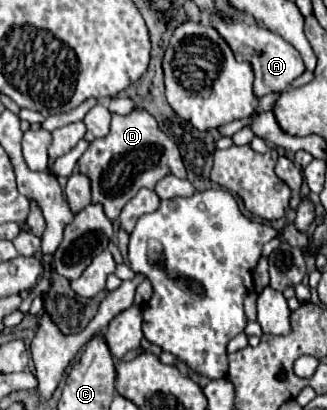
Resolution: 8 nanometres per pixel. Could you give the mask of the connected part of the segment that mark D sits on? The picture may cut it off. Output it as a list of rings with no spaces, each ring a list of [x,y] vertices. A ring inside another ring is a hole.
[[[141,109],[129,115],[113,115],[107,137],[93,141],[79,159],[79,171],[91,179],[93,203],[101,203],[111,221],[115,221],[125,203],[135,197],[141,187],[153,189],[159,179],[173,173],[179,179],[187,177],[177,145],[157,127],[157,121]]]

